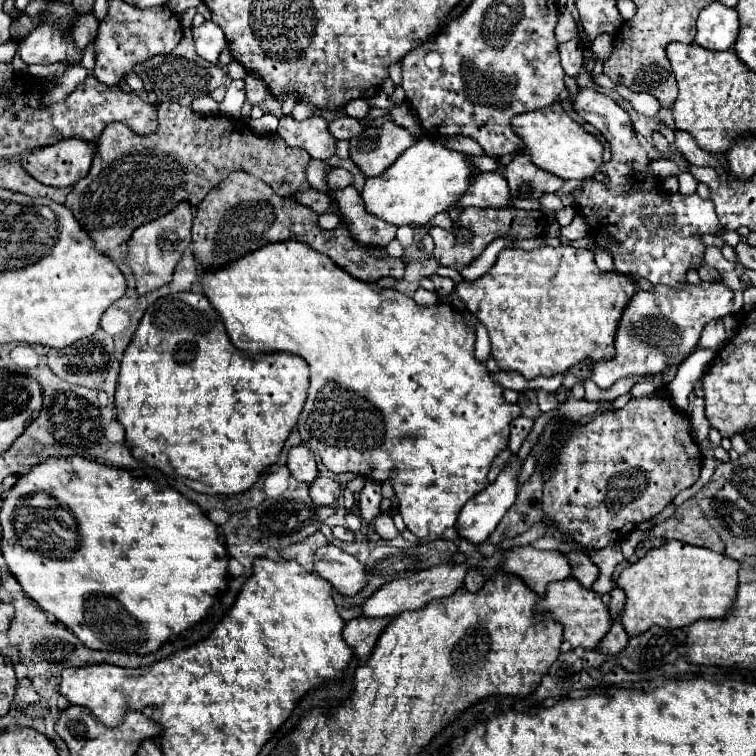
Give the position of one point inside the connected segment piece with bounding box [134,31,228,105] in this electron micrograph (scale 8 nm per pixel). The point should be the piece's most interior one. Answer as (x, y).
(182, 76)

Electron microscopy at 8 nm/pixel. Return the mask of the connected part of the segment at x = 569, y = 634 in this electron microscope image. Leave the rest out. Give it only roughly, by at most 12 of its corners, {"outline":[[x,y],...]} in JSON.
{"outline":[[572,577],[548,585],[536,611],[572,649],[596,649],[608,607]]}

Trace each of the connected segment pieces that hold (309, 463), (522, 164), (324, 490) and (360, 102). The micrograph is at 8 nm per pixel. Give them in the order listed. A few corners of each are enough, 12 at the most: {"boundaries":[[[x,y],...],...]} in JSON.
{"boundaries":[[[306,445],[288,453],[294,479],[310,485],[318,477],[314,453]],[[526,151],[506,167],[510,195],[538,199],[564,181],[540,171]],[[318,477],[310,485],[316,505],[332,505],[342,495],[338,481]],[[356,99],[345,109],[348,117],[366,121],[370,103]]]}

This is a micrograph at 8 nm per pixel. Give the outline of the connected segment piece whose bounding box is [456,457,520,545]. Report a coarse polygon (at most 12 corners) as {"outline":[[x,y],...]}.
{"outline":[[520,461],[464,505],[460,539],[480,545],[516,499]]}

